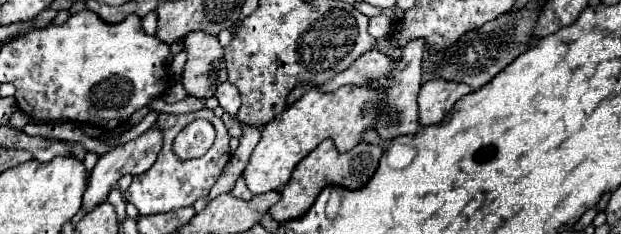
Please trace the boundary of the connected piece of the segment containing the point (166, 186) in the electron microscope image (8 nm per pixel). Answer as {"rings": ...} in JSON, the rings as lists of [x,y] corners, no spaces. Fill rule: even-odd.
{"rings":[[[201,109],[197,113],[187,113],[187,115],[171,115],[171,113],[161,113],[159,119],[157,119],[157,125],[163,129],[165,133],[165,145],[163,145],[163,151],[159,153],[155,165],[141,173],[141,175],[135,175],[129,189],[125,191],[125,199],[129,203],[133,203],[139,211],[139,215],[153,215],[153,213],[169,213],[169,211],[175,211],[175,209],[181,209],[181,207],[189,207],[193,205],[197,199],[203,199],[209,195],[209,189],[213,187],[215,179],[221,175],[227,159],[231,157],[229,153],[229,135],[227,135],[227,129],[223,127],[223,121],[219,117],[213,115],[213,111],[209,109]],[[193,119],[207,119],[217,135],[215,135],[215,141],[211,145],[211,149],[201,155],[201,157],[193,157],[193,159],[179,159],[175,153],[173,153],[173,141],[177,137],[177,133],[189,125]]]}

